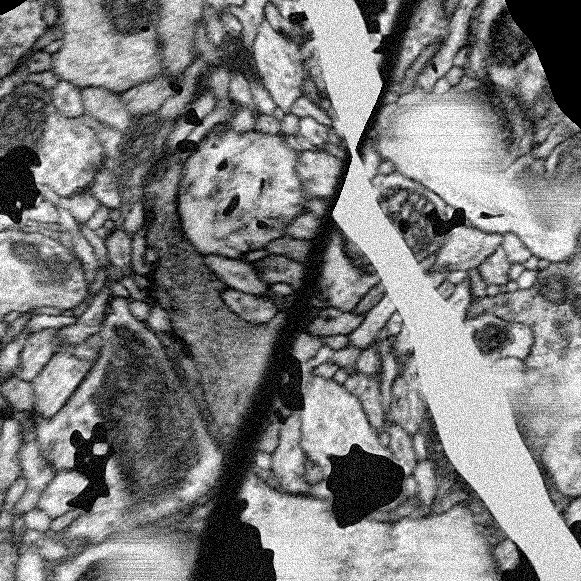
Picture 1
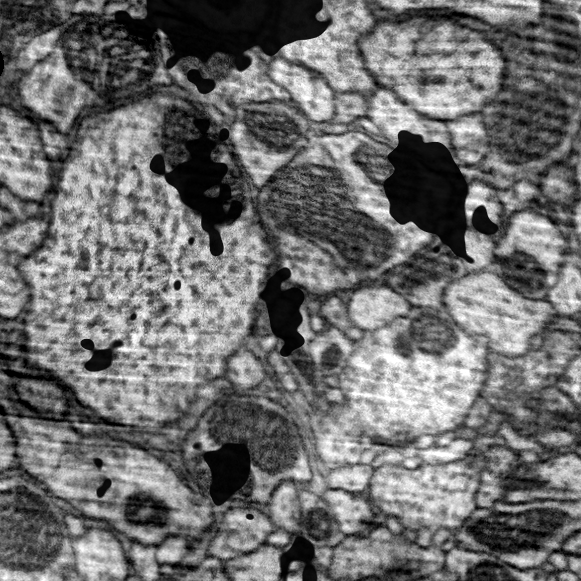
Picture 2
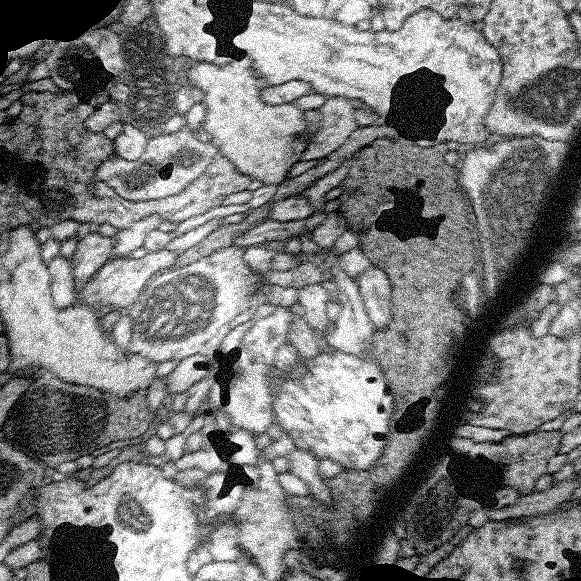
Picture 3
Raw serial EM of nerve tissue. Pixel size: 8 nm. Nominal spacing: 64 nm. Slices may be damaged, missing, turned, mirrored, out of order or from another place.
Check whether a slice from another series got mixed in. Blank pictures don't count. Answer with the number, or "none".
2

